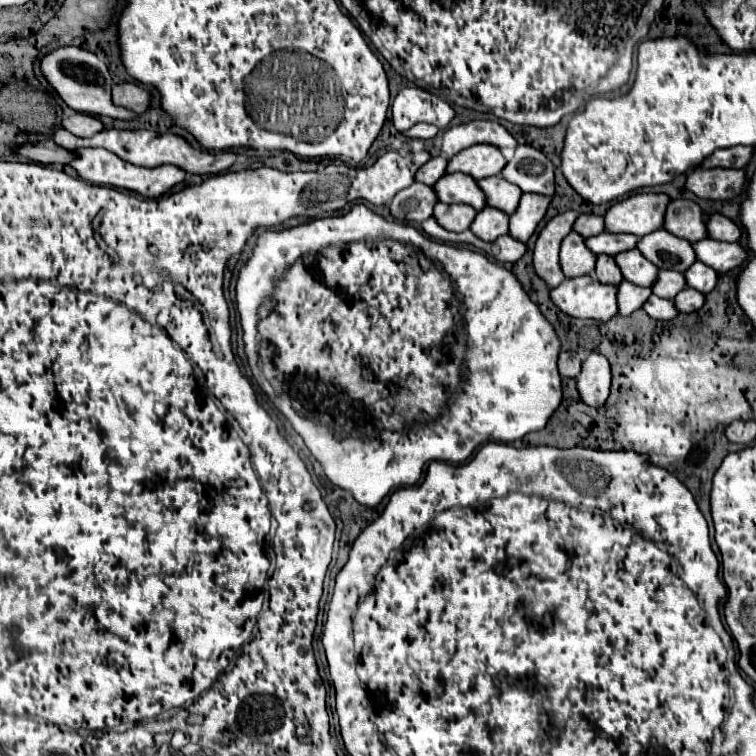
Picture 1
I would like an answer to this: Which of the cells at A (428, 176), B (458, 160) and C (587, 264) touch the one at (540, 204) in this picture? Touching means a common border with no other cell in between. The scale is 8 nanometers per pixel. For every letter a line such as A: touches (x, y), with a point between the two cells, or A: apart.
A: apart
B: apart
C: apart

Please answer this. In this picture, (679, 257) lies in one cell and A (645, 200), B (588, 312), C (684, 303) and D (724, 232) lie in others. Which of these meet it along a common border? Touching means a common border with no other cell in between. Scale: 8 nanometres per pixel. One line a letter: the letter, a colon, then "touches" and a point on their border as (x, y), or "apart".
A: touches (650, 233)
B: apart
C: apart
D: apart

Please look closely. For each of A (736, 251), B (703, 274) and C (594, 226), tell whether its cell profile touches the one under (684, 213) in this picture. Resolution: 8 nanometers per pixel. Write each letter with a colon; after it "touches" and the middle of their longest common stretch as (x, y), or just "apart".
A: touches (699, 240)
B: apart
C: apart

